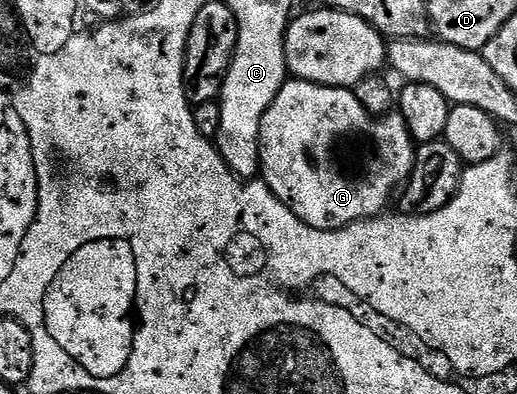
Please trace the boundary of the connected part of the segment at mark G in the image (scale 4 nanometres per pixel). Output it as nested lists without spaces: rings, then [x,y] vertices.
[[[289,78],[284,88],[274,97],[270,109],[266,111],[266,117],[262,119],[262,133],[260,134],[260,175],[262,182],[275,193],[277,199],[281,199],[302,222],[314,229],[323,231],[337,231],[351,223],[357,223],[363,219],[375,219],[377,215],[383,215],[389,210],[388,202],[407,183],[412,166],[416,160],[417,144],[411,133],[406,129],[406,121],[399,113],[393,113],[383,117],[377,117],[366,113],[362,109],[362,101],[358,101],[355,90],[346,87],[323,87],[321,83],[311,83],[305,79]]]

